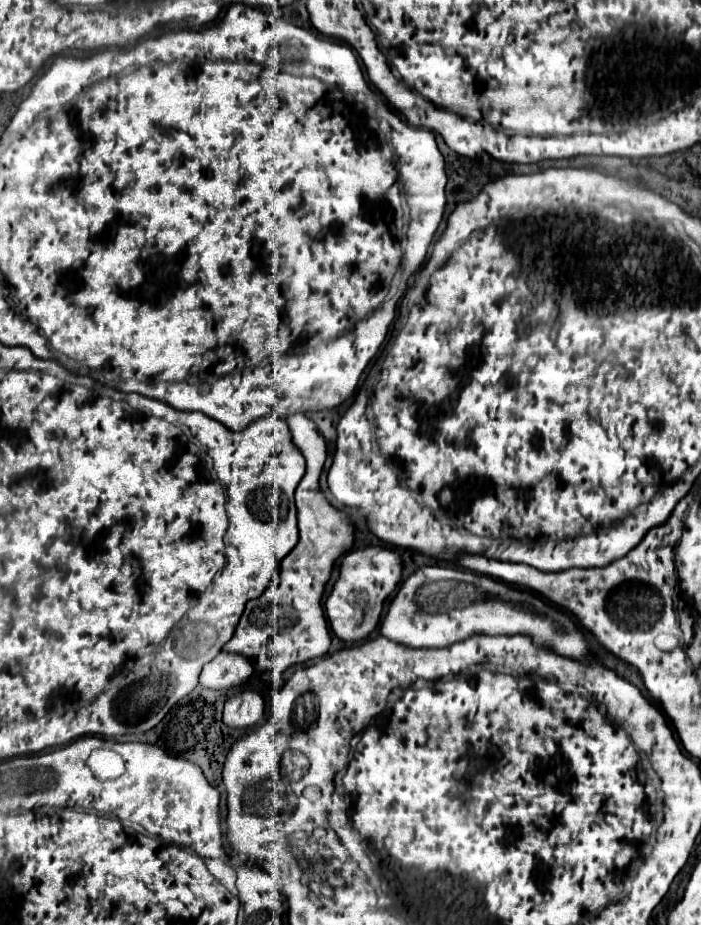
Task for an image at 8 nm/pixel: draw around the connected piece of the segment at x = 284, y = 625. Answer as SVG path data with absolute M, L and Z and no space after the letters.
M289 416L289 422L293 444L307 460L307 472L295 490L299 544L285 556L287 576L281 576L283 582L269 586L263 596L247 602L233 638L223 646L223 650L247 656L255 670L285 672L289 666L319 658L331 648L329 628L319 602L333 562L353 544L353 522L345 512L335 510L319 490L319 474L327 460L323 436L307 416Z

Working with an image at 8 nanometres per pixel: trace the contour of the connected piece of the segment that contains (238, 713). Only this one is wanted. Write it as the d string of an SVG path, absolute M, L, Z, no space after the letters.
M245 690L241 694L227 698L223 720L231 728L249 728L259 722L259 718L263 716L263 710L265 710L263 696L259 692Z

